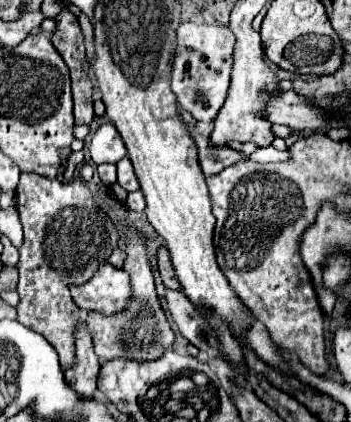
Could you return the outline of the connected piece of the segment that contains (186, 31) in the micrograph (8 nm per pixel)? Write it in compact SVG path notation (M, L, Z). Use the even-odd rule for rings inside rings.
M181 23L177 27L177 51L173 59L171 91L181 109L189 111L197 121L213 121L223 107L231 87L235 35L229 27L209 23Z

